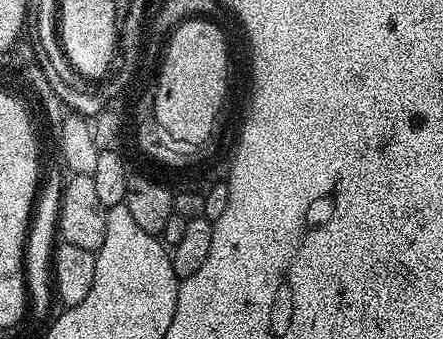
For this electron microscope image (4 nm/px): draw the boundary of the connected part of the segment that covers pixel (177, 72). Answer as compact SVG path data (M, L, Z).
M190 19L181 22L168 35L173 41L173 50L165 60L165 77L156 100L159 120L165 121L165 129L169 129L173 137L201 141L213 125L213 113L217 113L217 105L221 103L221 89L231 85L229 45L218 25L216 20L201 25Z

